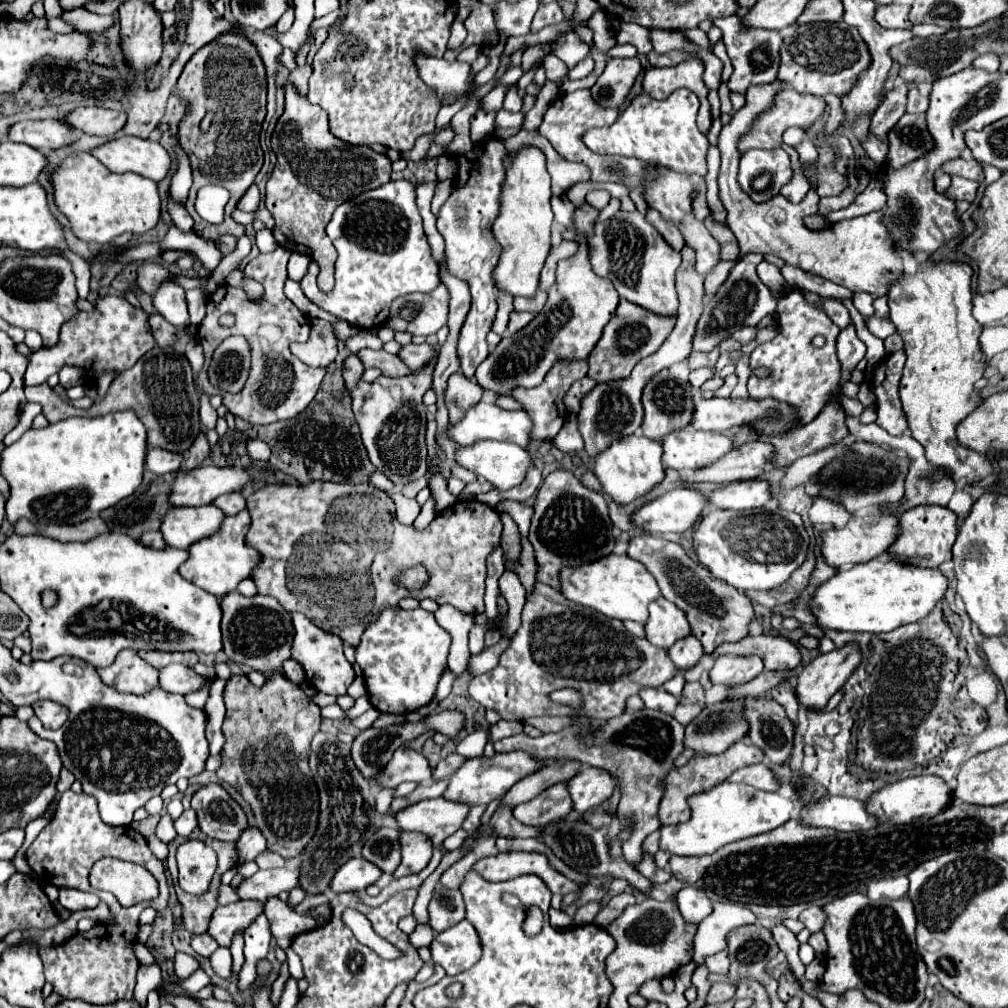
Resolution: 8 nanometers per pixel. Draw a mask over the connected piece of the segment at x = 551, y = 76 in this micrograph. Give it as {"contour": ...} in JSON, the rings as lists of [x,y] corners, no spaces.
{"contour":[[[548,54],[544,58],[544,68],[546,68],[546,80],[548,82],[554,82],[558,86],[562,84],[564,76],[568,74],[568,66],[560,58],[556,58],[554,54]]]}

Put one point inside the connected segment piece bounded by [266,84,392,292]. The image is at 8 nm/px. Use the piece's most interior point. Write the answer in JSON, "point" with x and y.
{"point":[315,172]}

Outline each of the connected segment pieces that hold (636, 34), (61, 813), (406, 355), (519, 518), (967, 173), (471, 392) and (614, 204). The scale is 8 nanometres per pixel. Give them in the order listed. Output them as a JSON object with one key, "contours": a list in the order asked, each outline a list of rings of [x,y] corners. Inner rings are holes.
{"contours":[[[[609,16],[610,26],[616,31],[617,44],[633,44],[639,54],[646,55],[653,47],[649,39],[649,30],[638,24],[625,23],[618,17]]],[[[66,790],[60,798],[56,816],[36,836],[36,840],[28,848],[28,864],[40,876],[40,880],[46,880],[48,884],[54,882],[58,888],[66,886],[66,888],[76,888],[76,890],[92,893],[94,893],[94,889],[88,882],[88,872],[94,866],[94,862],[98,862],[104,856],[116,856],[116,858],[122,858],[122,860],[128,860],[128,862],[138,862],[138,864],[144,864],[144,866],[148,864],[148,872],[156,874],[156,882],[158,882],[158,888],[160,888],[158,898],[148,902],[148,906],[152,906],[154,910],[166,908],[168,884],[166,884],[164,864],[152,856],[152,852],[148,850],[146,840],[142,838],[140,832],[136,832],[130,826],[112,828],[112,826],[104,824],[98,816],[96,800],[92,796],[88,796],[86,792],[76,794],[72,790]]],[[[428,338],[428,342],[416,346],[416,344],[406,344],[400,350],[400,358],[406,362],[408,368],[412,370],[422,370],[424,366],[428,366],[434,358],[438,356],[438,350],[434,346],[434,340]]],[[[504,500],[504,502],[498,502],[494,506],[500,514],[506,512],[512,516],[512,520],[518,524],[518,530],[520,534],[528,534],[528,526],[530,526],[530,518],[532,518],[532,506],[528,504],[520,504],[520,502],[514,502],[514,500]]],[[[962,158],[948,160],[948,162],[944,162],[944,166],[940,166],[940,172],[958,174],[958,176],[964,176],[964,178],[976,180],[976,182],[984,180],[984,170],[976,160],[962,160]]],[[[452,374],[444,390],[444,402],[450,412],[450,422],[458,422],[464,416],[464,412],[482,398],[482,392],[482,386],[474,384],[464,374]]],[[[612,198],[609,204],[600,211],[600,216],[595,223],[608,220],[608,218],[612,218],[612,216],[614,216],[614,214],[620,210],[620,205],[621,203],[617,198]]]]}

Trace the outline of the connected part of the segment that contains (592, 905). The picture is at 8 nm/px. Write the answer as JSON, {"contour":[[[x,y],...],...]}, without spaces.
{"contour":[[[593,901],[580,907],[574,916],[574,924],[591,924],[601,909],[602,906],[598,901]]]}

